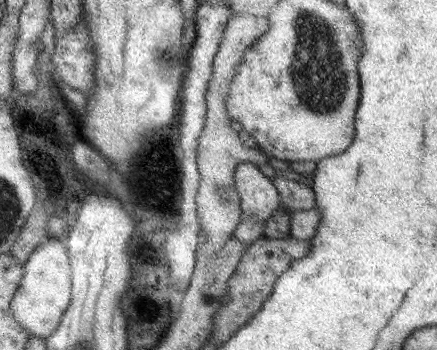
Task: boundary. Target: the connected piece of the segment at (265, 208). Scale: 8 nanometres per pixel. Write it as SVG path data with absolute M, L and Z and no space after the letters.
M240 162L235 167L234 185L241 201L241 217L252 215L265 222L270 214L280 207L279 195L274 184L266 178L257 165Z

